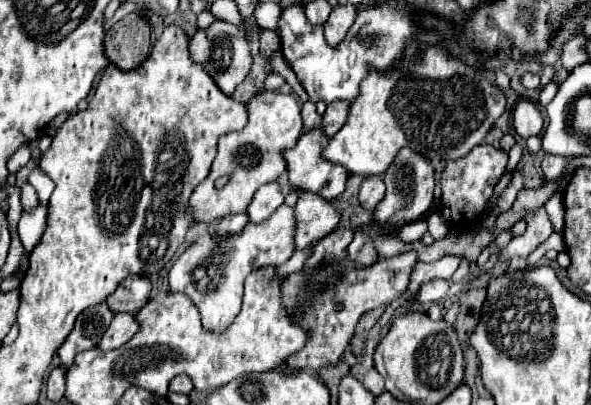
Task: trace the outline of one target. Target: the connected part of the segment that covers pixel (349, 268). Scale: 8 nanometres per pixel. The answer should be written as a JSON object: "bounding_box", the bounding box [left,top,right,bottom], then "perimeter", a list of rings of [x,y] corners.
{"bounding_box":[281,228,417,370],"perimeter":[[[335,228],[331,234],[313,244],[309,258],[303,264],[303,270],[285,276],[281,284],[283,308],[287,316],[293,324],[301,326],[307,332],[305,346],[299,352],[287,356],[285,360],[291,368],[319,370],[323,366],[337,364],[351,342],[355,324],[361,314],[375,310],[381,304],[389,304],[409,286],[411,270],[417,264],[415,252],[379,258],[371,266],[361,266],[353,260],[347,260],[347,246],[351,242],[351,236],[353,230]]]}

